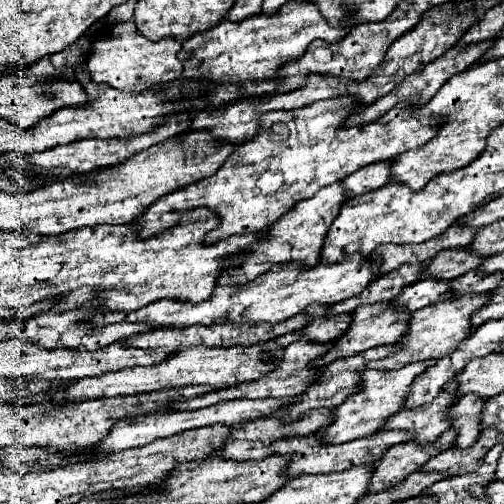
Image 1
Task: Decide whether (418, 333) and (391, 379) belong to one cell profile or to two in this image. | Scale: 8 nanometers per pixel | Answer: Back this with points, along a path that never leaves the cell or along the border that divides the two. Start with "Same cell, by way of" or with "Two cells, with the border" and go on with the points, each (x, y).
Two cells, with the border (368, 369), (398, 370), (407, 366), (407, 364), (422, 363), (422, 361), (432, 359), (435, 359), (436, 361)

